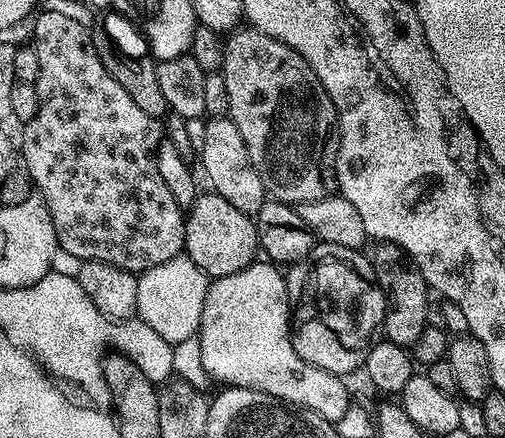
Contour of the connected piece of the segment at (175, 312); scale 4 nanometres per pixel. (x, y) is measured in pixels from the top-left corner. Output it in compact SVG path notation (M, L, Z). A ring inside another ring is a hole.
M180 254L156 269L138 275L136 285L137 318L152 325L165 341L175 345L197 336L202 326L202 314L211 280L188 258Z

